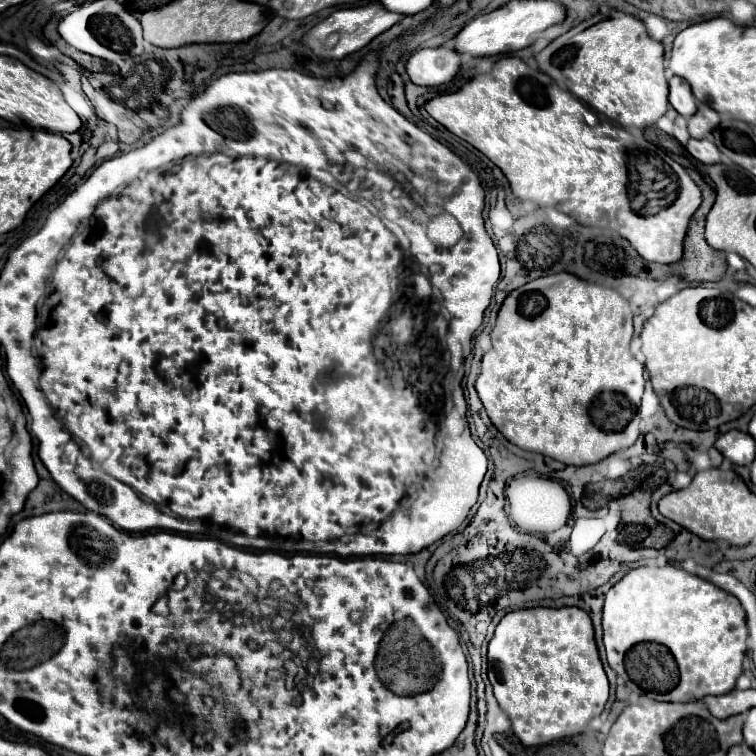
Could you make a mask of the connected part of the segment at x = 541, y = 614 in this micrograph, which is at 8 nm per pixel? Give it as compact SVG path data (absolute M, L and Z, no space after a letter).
M535 607L507 613L489 641L489 681L499 707L511 719L515 737L525 747L581 735L589 721L603 713L609 699L609 683L595 645L593 625L589 623L589 615L579 607Z

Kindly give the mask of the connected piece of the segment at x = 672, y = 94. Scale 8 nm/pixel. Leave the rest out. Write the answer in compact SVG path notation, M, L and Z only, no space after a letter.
M671 77L669 79L669 103L683 117L691 117L697 111L697 101L691 93L691 87L681 77Z

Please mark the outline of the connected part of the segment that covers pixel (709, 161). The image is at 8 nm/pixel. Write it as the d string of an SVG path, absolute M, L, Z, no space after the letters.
M689 139L685 149L705 165L713 165L721 161L721 151L709 139Z

